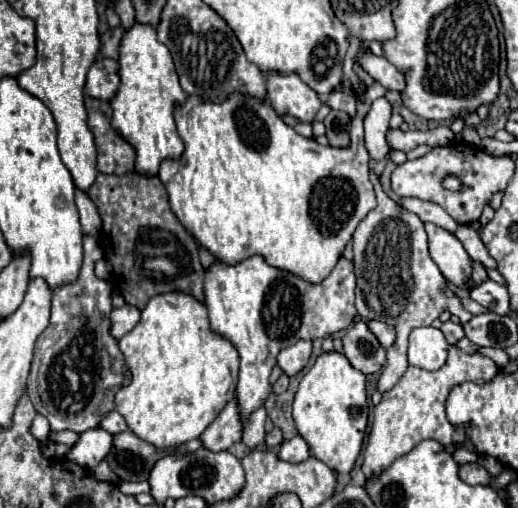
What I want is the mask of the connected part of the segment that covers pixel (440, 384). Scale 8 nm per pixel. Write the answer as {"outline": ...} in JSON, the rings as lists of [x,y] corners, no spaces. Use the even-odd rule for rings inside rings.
{"outline":[[[450,347],[448,355],[450,357],[446,365],[438,371],[424,371],[418,367],[408,367],[402,379],[398,381],[398,385],[392,391],[386,391],[382,395],[380,405],[376,405],[374,409],[374,423],[372,423],[372,431],[368,437],[368,447],[364,451],[362,471],[366,475],[366,481],[372,479],[372,475],[380,475],[384,467],[390,467],[398,457],[412,451],[412,447],[416,447],[424,439],[438,441],[444,447],[444,451],[448,451],[450,455],[458,447],[468,443],[466,427],[452,425],[448,421],[446,399],[456,385],[462,385],[466,381],[480,383],[480,385],[490,383],[500,371],[500,367],[490,357],[468,355],[460,351],[458,347]]]}

